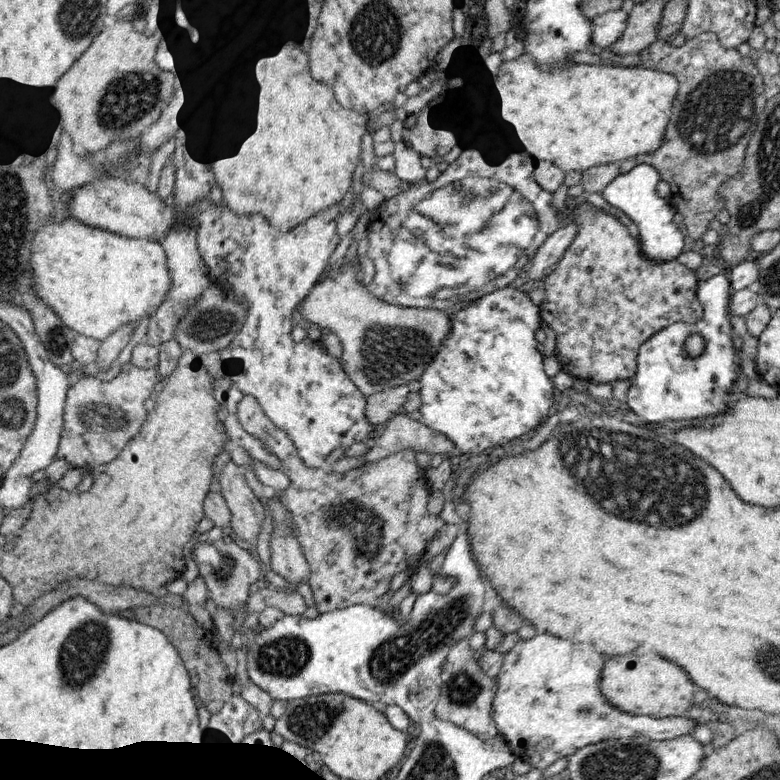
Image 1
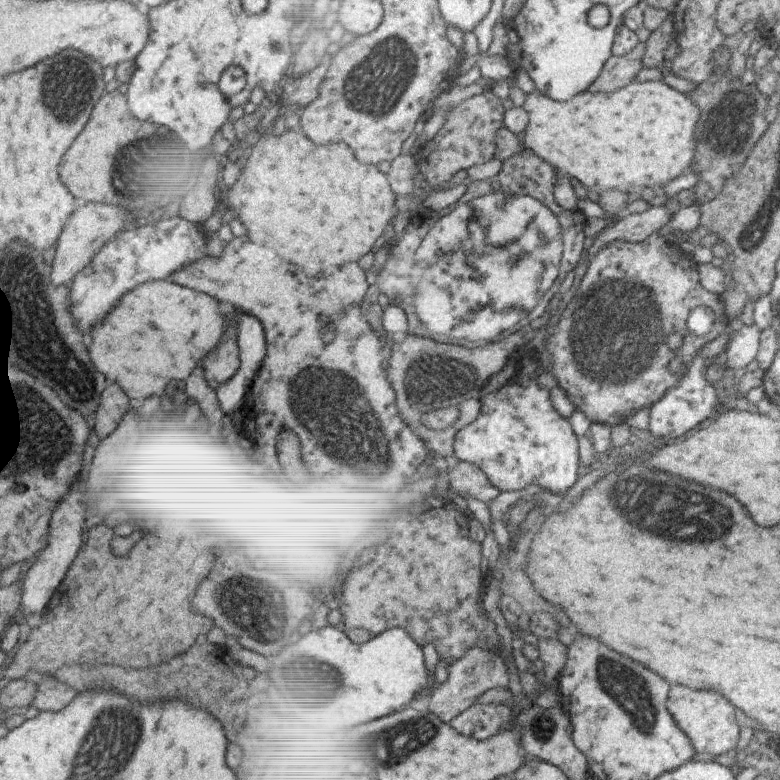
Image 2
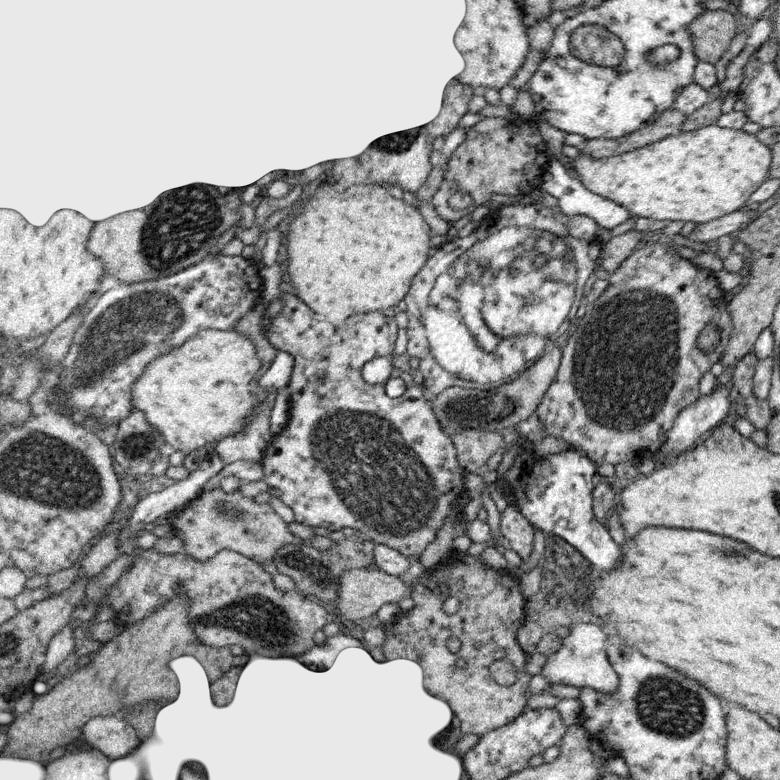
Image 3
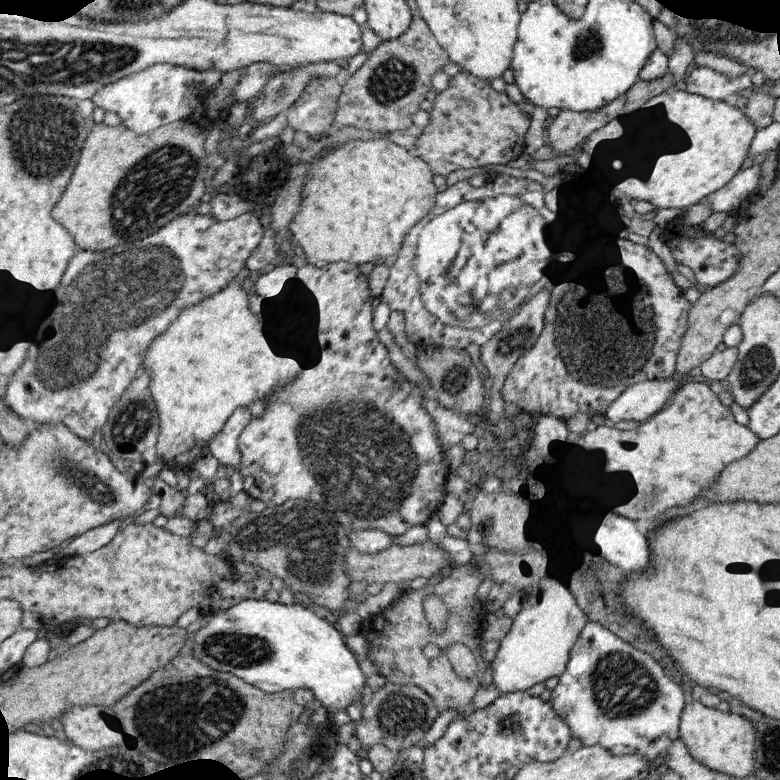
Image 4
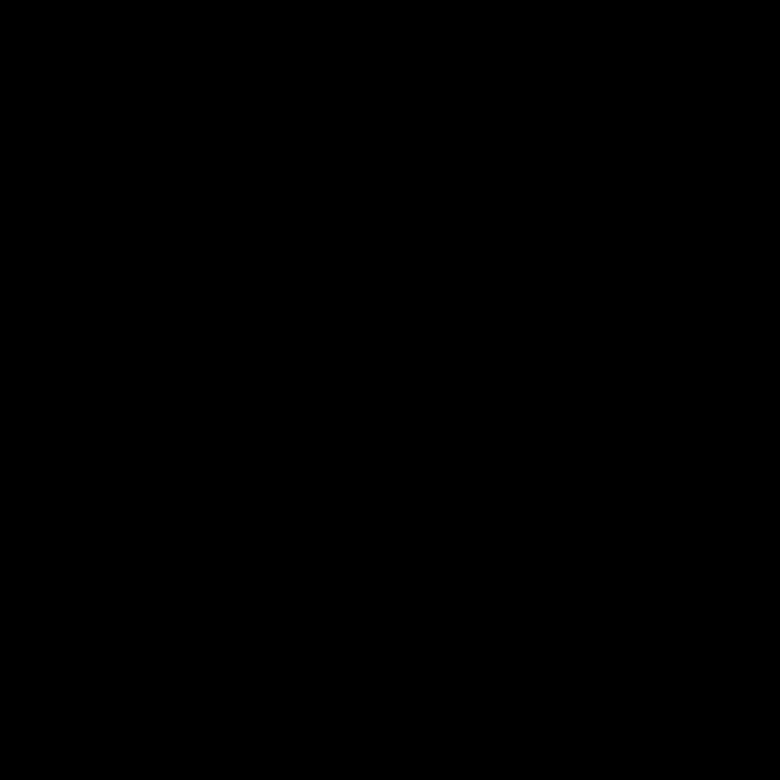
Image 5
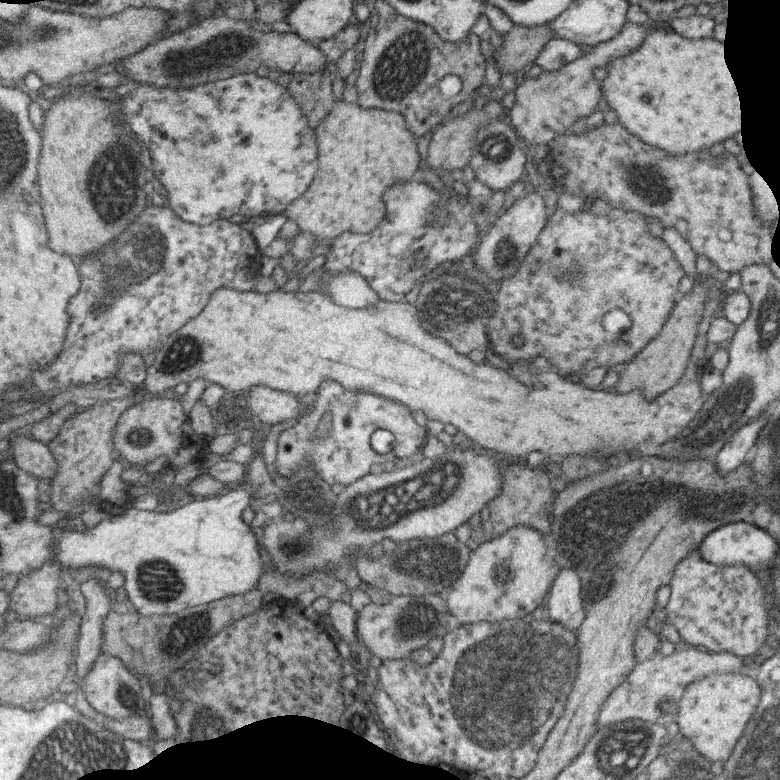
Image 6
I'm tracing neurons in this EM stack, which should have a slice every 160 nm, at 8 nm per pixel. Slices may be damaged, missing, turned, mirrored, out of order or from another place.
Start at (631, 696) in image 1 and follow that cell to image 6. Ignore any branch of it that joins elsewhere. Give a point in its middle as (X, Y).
(713, 712)

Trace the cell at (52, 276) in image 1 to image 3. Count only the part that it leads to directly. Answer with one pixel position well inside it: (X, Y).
(200, 394)

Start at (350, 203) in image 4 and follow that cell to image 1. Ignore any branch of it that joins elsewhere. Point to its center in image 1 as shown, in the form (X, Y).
(275, 137)

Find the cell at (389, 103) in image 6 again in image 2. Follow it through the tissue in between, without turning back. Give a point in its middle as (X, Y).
(468, 138)

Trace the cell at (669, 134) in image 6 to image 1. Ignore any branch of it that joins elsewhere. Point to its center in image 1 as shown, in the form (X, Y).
(583, 117)

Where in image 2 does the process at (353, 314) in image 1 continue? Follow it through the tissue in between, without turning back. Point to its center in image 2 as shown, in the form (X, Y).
(428, 375)

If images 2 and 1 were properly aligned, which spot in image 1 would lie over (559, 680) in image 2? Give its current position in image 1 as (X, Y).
(491, 653)

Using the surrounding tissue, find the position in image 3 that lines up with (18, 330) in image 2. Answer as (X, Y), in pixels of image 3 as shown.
(35, 375)

